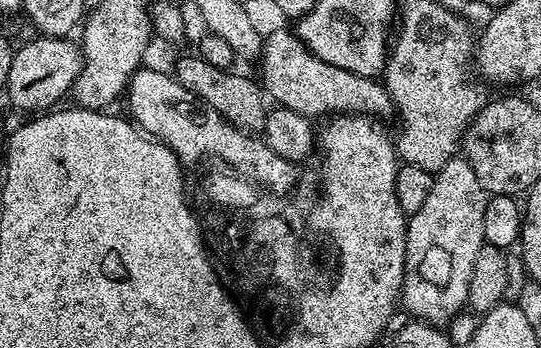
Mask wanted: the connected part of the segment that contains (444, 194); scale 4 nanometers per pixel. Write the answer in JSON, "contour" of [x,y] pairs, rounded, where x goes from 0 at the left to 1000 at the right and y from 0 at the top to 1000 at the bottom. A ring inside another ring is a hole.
{"contour":[[[860,451],[830,457],[800,514],[802,529],[750,647],[750,784],[739,871],[767,920],[824,934],[817,928],[843,914],[847,891],[861,882],[872,761],[880,761],[880,727],[898,695],[895,612],[902,557]]]}

